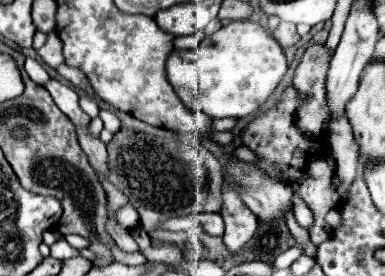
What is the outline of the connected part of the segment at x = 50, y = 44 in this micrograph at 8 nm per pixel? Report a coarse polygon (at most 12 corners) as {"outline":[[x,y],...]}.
{"outline":[[56,32],[48,34],[38,50],[48,66],[64,64],[62,40]]}

